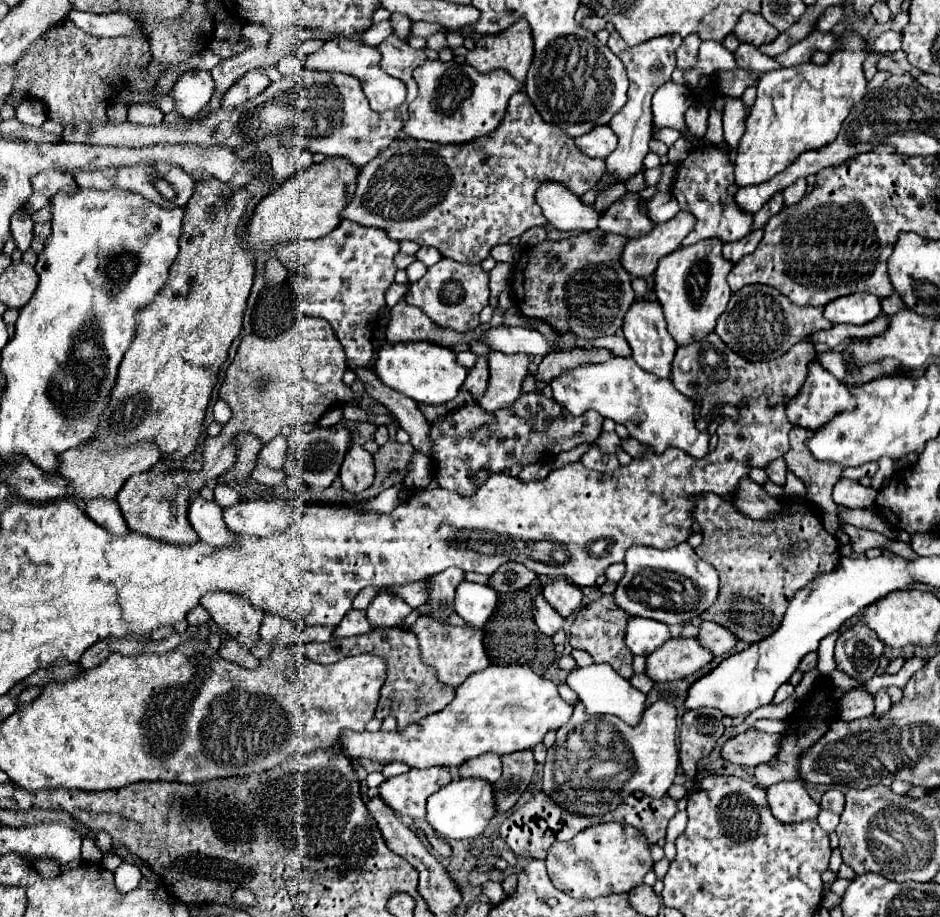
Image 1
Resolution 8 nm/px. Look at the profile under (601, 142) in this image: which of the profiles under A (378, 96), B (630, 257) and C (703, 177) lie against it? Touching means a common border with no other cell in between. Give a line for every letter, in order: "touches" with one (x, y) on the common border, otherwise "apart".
A: apart
B: apart
C: apart

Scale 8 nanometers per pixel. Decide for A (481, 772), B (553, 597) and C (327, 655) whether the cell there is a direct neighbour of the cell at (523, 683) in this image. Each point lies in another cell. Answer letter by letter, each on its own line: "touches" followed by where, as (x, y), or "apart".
A: touches (481, 755)
B: apart
C: touches (428, 715)

